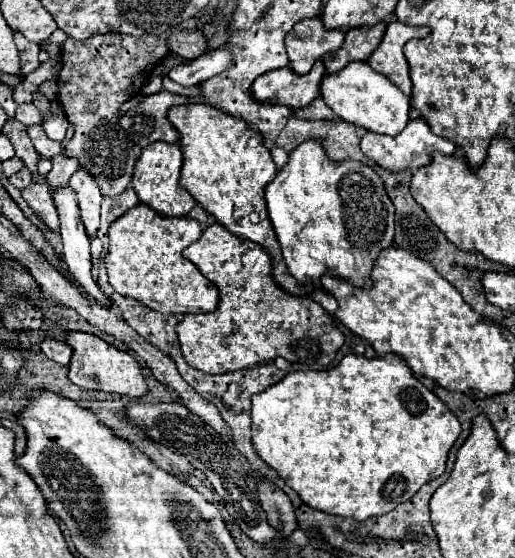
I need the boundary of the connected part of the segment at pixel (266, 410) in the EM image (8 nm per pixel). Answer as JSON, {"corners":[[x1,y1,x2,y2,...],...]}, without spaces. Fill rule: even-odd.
{"corners":[[348,354,340,360,340,364,332,370,308,370,308,372,290,372,286,374,278,384,272,384,260,394,252,396,252,446,256,454,276,470,276,474,302,498,304,504,310,508,316,508,326,514,342,516,342,518,354,518,356,522,362,522,372,516,382,516,394,510,398,504,410,500,426,482,438,478,444,474,446,458,460,436,460,422,458,418,440,402,440,398,428,390,420,380,416,380,406,368,406,362,400,356,382,356,382,358,364,358,356,354]]}

